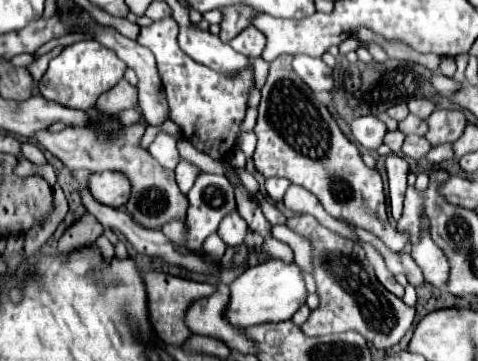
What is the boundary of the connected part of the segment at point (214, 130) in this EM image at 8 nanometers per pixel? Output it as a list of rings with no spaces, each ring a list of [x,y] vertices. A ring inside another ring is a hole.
[[[166,17],[154,21],[150,27],[142,27],[136,41],[148,47],[156,57],[158,73],[170,107],[170,119],[180,125],[184,139],[212,159],[226,159],[236,143],[236,135],[248,107],[246,95],[252,85],[252,67],[242,75],[218,75],[210,67],[190,59],[178,47],[176,37],[178,23],[172,17]]]

